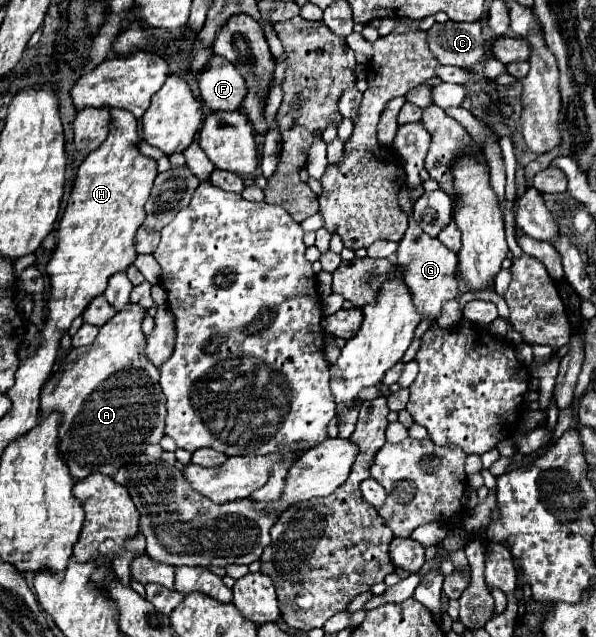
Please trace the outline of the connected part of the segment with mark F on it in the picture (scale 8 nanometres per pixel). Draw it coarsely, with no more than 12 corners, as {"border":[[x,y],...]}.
{"border":[[224,57],[200,77],[200,97],[212,111],[238,111],[244,77]]}

